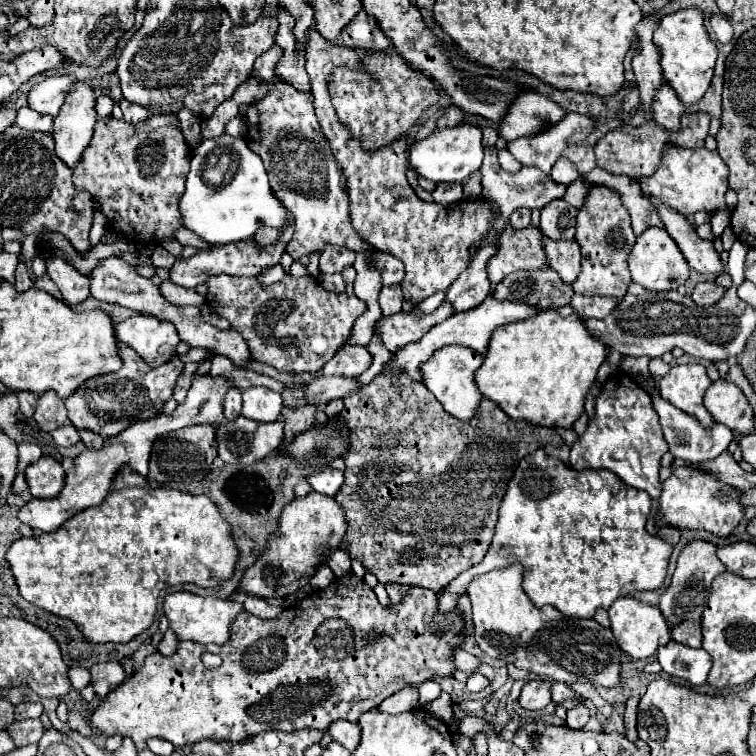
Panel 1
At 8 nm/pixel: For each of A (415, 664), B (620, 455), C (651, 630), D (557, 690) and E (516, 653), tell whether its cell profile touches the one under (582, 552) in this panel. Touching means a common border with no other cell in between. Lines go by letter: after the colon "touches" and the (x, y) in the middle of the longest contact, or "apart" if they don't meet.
A: touches (439, 608)
B: touches (597, 468)
C: touches (618, 599)
D: apart
E: touches (525, 592)

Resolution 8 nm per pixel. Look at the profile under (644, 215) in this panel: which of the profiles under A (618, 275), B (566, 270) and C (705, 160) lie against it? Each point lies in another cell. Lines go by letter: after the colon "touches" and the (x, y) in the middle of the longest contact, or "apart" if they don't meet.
A: touches (623, 204)
B: apart
C: touches (641, 189)

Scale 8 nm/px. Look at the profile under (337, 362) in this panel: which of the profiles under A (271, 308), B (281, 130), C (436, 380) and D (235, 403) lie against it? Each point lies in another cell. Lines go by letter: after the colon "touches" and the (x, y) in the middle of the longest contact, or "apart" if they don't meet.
A: touches (333, 355)
B: touches (357, 344)
C: apart
D: apart

